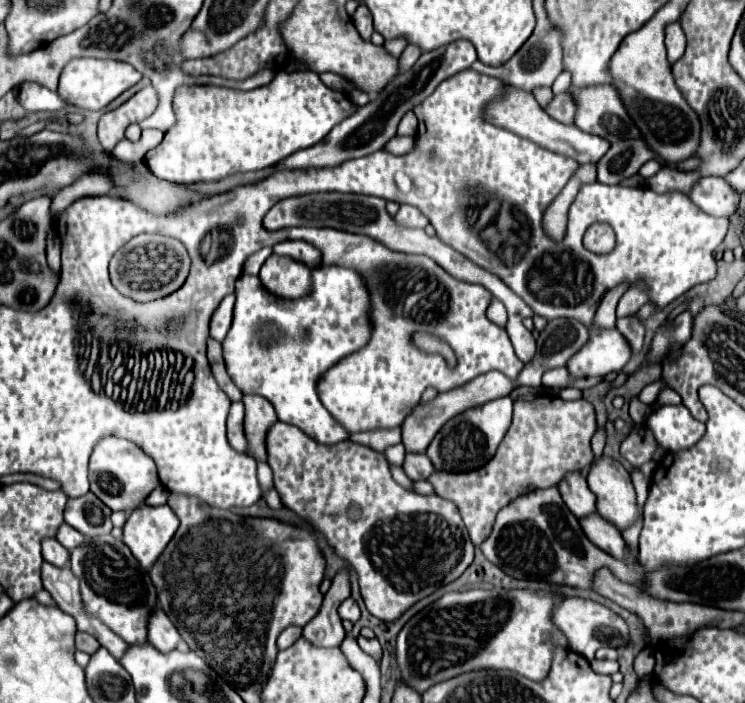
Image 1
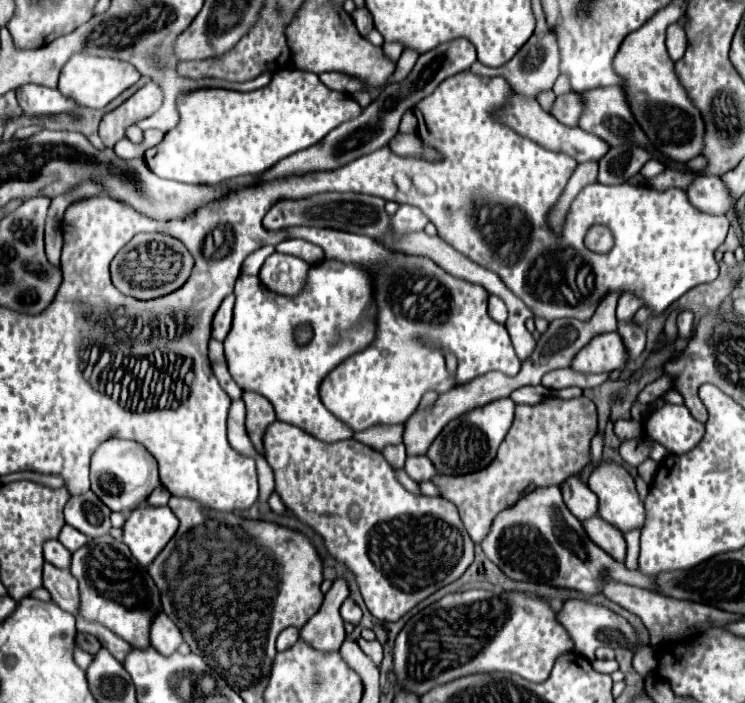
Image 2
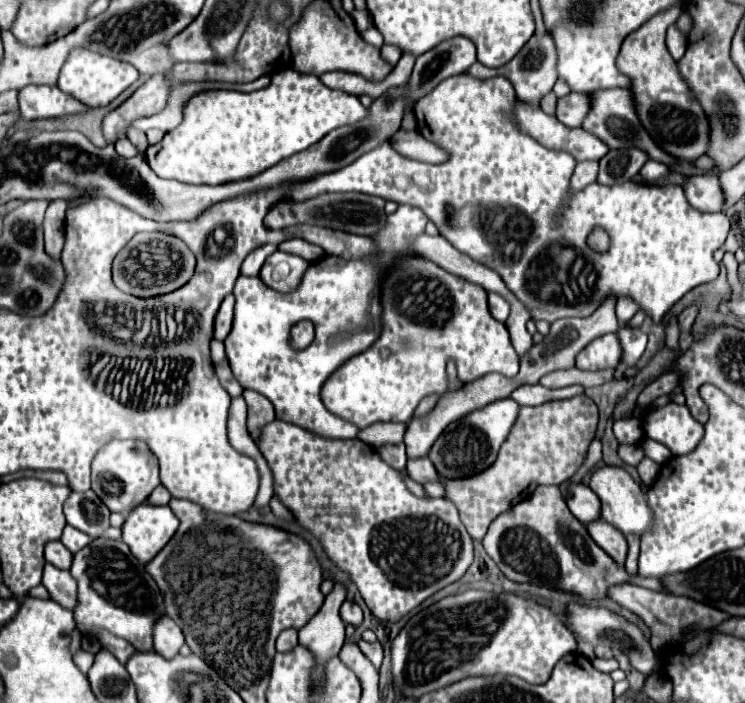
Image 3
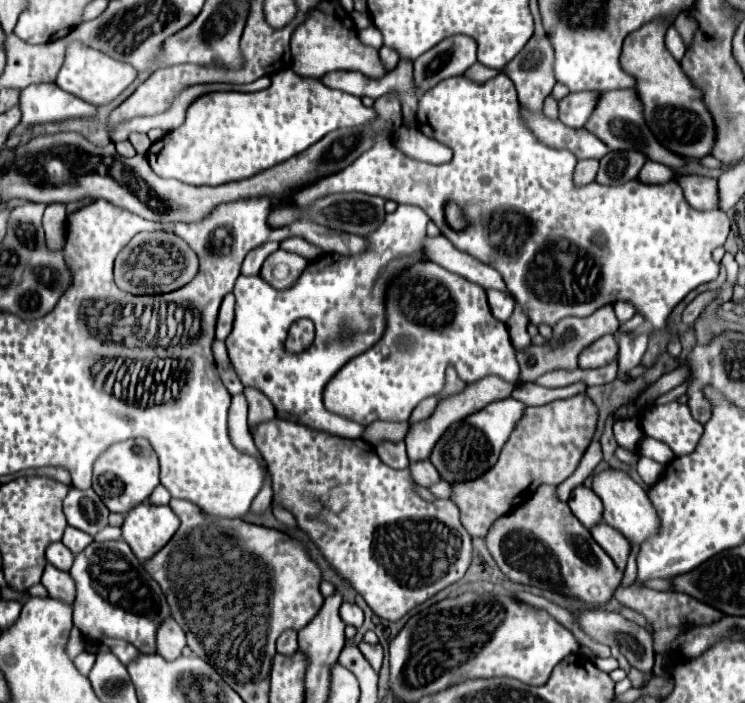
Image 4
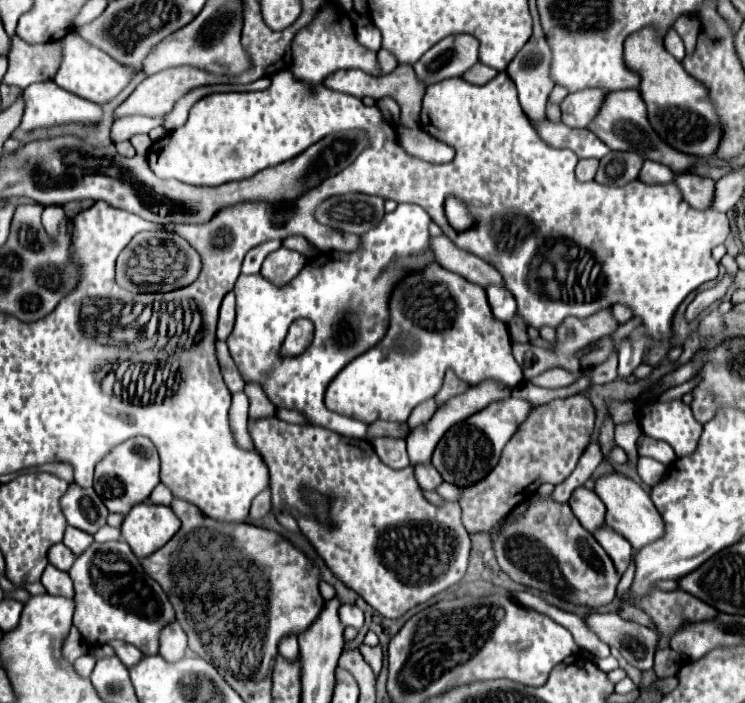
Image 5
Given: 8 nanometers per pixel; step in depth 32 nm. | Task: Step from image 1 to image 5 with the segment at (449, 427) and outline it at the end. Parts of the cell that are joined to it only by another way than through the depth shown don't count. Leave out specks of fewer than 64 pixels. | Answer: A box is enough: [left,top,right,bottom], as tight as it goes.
[432,398,536,488]

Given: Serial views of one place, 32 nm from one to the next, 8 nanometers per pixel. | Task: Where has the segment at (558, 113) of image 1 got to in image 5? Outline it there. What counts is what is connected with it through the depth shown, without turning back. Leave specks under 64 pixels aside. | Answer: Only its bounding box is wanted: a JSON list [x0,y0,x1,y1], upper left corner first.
[560,88,610,128]

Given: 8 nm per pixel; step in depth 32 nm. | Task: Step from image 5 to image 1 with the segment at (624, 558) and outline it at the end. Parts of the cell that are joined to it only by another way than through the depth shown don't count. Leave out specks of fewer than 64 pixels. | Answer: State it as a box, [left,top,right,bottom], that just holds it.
[580,514,626,560]

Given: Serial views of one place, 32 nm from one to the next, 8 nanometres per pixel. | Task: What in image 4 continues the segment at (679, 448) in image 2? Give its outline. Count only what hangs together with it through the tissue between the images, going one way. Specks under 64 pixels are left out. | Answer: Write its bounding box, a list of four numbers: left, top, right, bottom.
[640,402,704,456]

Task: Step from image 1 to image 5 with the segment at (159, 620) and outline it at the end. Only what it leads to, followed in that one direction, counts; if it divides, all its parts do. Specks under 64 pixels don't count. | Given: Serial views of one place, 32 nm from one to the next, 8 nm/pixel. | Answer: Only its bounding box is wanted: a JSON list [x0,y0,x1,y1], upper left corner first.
[160,622,188,662]

